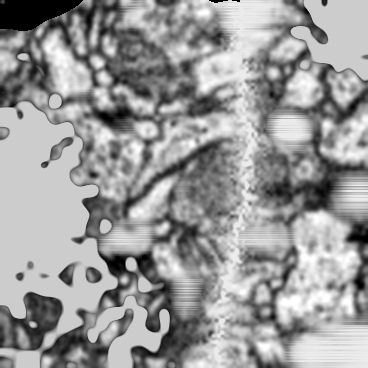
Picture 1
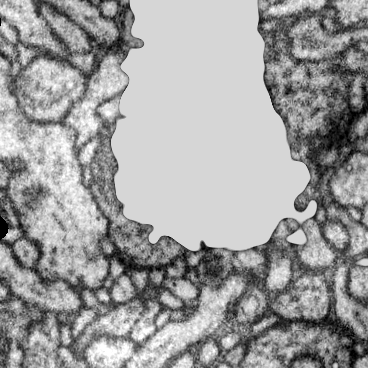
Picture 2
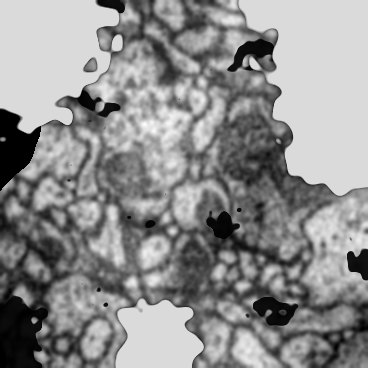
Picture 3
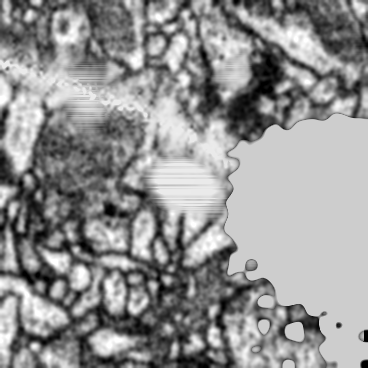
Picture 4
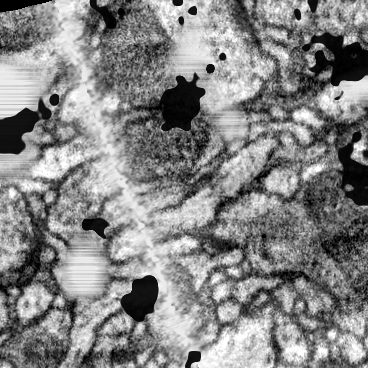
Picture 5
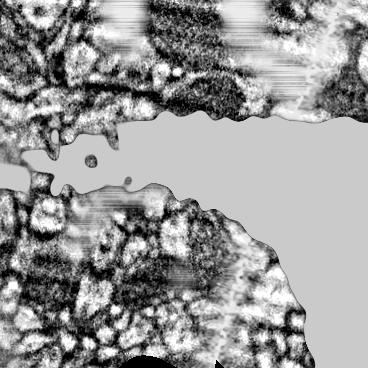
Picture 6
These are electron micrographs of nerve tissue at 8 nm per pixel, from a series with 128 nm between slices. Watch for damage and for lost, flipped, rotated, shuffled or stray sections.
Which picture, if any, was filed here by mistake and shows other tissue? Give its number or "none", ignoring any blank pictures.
none

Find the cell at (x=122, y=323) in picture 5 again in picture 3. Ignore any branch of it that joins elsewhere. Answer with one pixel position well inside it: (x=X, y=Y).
(x=155, y=251)

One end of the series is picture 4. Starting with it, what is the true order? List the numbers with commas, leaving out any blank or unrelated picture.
4, 2, 3, 1, 6, 5

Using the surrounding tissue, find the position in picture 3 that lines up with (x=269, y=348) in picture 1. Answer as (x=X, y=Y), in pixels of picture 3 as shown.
(x=271, y=347)

